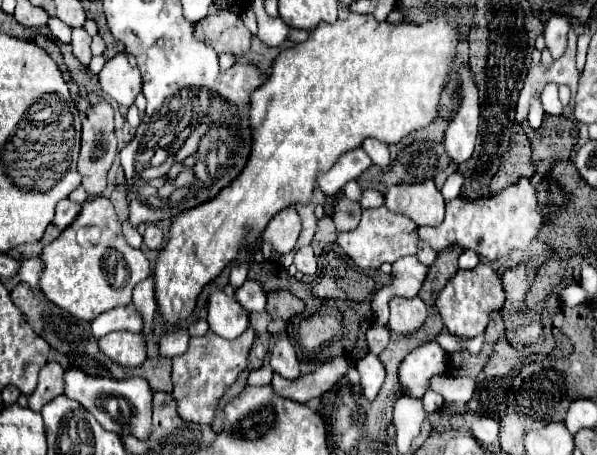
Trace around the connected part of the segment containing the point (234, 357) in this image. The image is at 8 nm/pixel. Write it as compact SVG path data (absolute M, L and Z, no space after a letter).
M248 327L240 339L228 341L218 335L212 335L208 331L204 337L192 337L190 347L184 355L174 357L174 369L172 369L172 383L174 391L172 397L178 401L178 413L180 417L194 421L194 423L208 423L208 419L214 419L216 407L226 393L226 389L234 383L238 373L242 373L248 367L248 353L254 341L254 329Z

